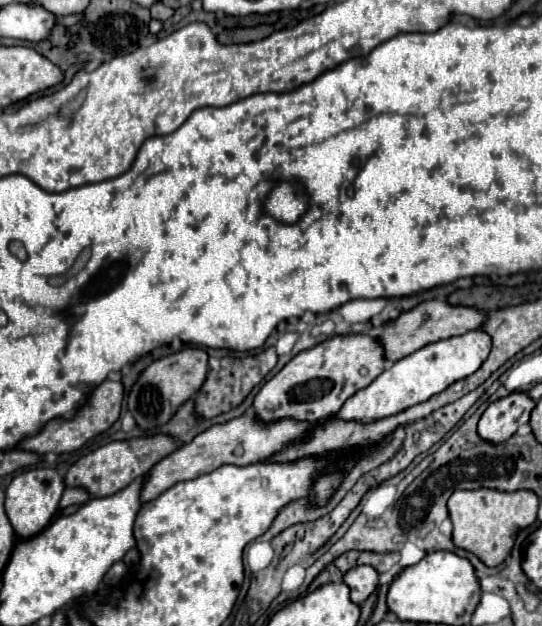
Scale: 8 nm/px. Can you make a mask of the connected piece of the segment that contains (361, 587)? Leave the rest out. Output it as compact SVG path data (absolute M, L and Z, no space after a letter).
M370 565L352 567L344 575L344 583L350 587L350 599L354 603L364 603L378 587L378 571Z

